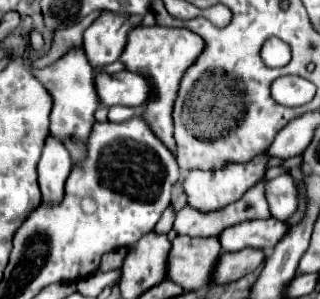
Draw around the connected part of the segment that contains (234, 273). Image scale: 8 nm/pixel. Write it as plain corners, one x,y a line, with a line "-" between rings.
241,249
235,253
223,253
219,259
219,267
215,269
215,283
231,283
247,273
255,271
265,261
265,253
261,249

